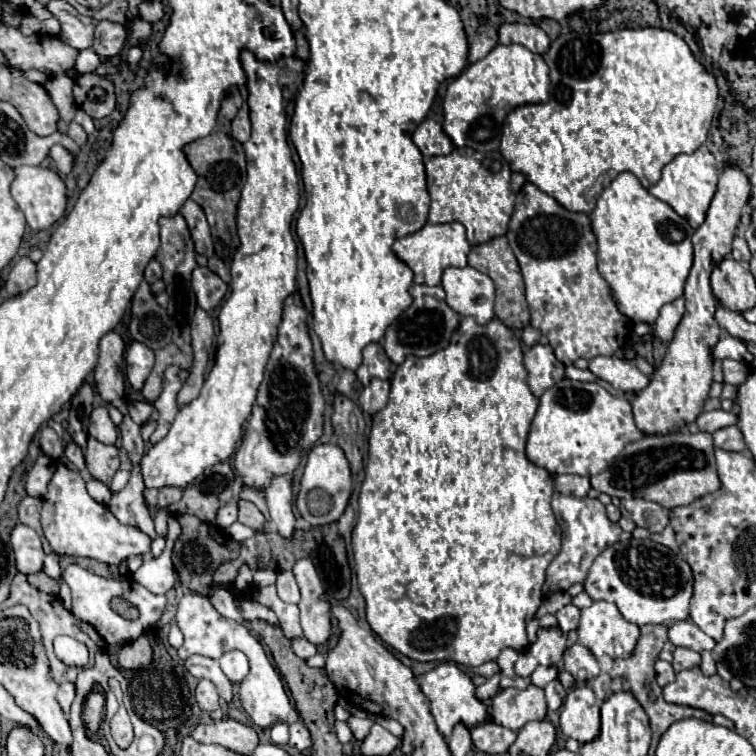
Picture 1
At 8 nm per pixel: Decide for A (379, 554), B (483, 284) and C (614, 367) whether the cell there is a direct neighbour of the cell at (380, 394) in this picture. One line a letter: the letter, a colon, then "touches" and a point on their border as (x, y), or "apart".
A: touches (386, 400)
B: apart
C: apart

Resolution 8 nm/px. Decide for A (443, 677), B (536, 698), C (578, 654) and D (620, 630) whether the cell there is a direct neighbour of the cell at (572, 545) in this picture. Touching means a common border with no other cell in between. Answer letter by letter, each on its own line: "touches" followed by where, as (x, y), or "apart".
A: apart
B: apart
C: apart
D: apart

